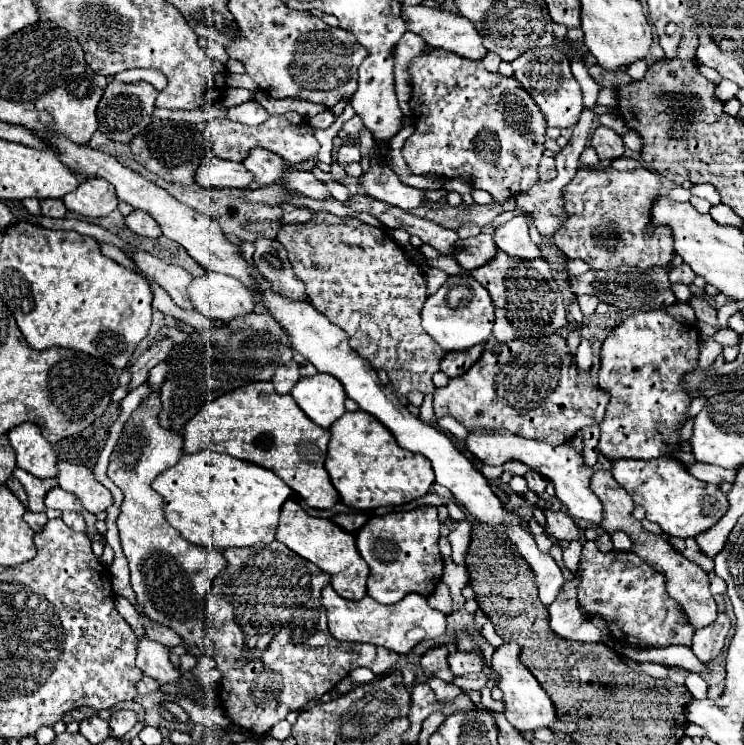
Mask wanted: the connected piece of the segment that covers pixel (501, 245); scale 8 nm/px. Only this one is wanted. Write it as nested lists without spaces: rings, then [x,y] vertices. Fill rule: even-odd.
[[[522,215],[506,221],[500,227],[496,227],[494,243],[498,245],[498,249],[502,249],[504,253],[518,257],[518,259],[538,259],[538,257],[542,257],[540,249],[532,243],[532,239],[528,235],[528,221]]]

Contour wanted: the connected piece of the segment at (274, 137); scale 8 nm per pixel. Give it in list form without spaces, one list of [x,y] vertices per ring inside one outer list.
[[[294,111],[284,113],[284,115],[272,115],[266,123],[262,123],[258,127],[234,123],[230,119],[212,119],[206,123],[204,137],[206,137],[208,153],[214,157],[220,157],[220,159],[228,159],[228,161],[244,161],[252,149],[262,147],[272,153],[278,153],[290,165],[298,165],[306,159],[312,159],[320,149],[320,143],[316,141],[314,131],[308,125],[308,121]]]

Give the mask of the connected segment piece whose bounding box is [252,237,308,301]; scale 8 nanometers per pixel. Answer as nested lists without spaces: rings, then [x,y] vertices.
[[[260,237],[256,241],[256,253],[252,259],[258,275],[268,281],[270,289],[290,301],[308,301],[306,285],[294,275],[292,265],[286,257],[286,249],[282,249],[276,239]]]

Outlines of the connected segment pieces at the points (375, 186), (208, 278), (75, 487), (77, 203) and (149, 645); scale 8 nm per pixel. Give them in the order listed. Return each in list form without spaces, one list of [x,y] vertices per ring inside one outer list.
[[[372,165],[370,171],[360,177],[360,189],[362,193],[404,211],[412,211],[426,201],[420,189],[404,185],[388,165]]]
[[[206,271],[190,283],[190,301],[210,321],[232,321],[238,315],[256,311],[254,295],[238,279]]]
[[[58,463],[58,485],[68,491],[74,493],[82,507],[90,513],[102,513],[112,505],[112,493],[100,485],[94,475],[92,469],[84,467],[84,465],[74,465],[74,463]]]
[[[98,177],[82,181],[62,201],[68,211],[84,217],[106,217],[118,205],[114,187]]]
[[[148,637],[138,639],[136,665],[144,677],[152,677],[160,687],[168,683],[180,683],[180,673],[168,659],[168,649],[156,641],[150,641]]]

